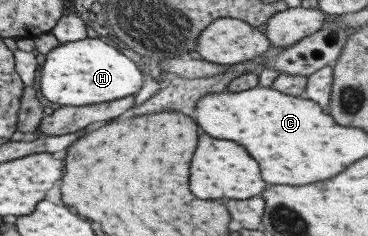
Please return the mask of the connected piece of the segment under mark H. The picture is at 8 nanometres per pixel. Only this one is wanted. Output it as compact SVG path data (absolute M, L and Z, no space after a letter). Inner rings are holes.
M87 36L59 43L47 52L40 67L39 92L49 102L60 106L88 106L135 95L143 83L143 76L135 64L115 46Z

